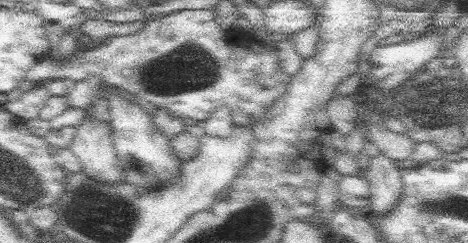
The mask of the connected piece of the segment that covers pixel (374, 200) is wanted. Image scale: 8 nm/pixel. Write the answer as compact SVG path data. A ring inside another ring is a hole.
M379 153L370 158L371 165L365 171L370 184L370 206L366 209L369 215L382 216L396 207L402 197L404 184L402 172L397 161Z

